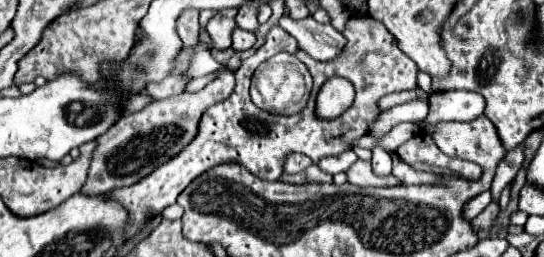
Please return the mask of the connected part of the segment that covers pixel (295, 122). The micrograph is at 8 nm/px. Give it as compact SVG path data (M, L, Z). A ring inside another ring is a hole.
M372 16L348 18L344 26L344 36L348 42L344 46L344 52L338 58L330 62L316 62L304 50L298 48L298 44L294 42L294 38L290 38L286 30L282 30L280 26L274 26L266 38L266 44L258 48L254 56L244 60L242 66L236 70L234 92L226 100L206 108L206 112L200 118L194 142L190 142L180 154L170 158L170 162L154 170L154 174L142 178L142 182L128 188L116 188L110 192L114 200L118 200L130 212L128 226L126 226L126 240L132 240L136 234L140 234L154 214L160 214L166 206L174 204L178 194L194 178L198 178L202 172L210 170L212 166L234 160L234 162L244 164L254 176L262 180L278 180L284 174L284 160L288 154L292 152L306 154L316 164L324 156L338 156L350 150L358 138L370 132L372 122L376 122L376 118L380 116L378 100L382 96L418 86L418 80L416 80L418 68L398 48L396 38L386 30L382 22L374 20ZM278 52L294 54L298 60L302 60L308 66L314 78L314 88L312 88L308 104L294 116L278 116L272 112L264 112L250 100L250 80L252 80L254 70ZM332 76L342 76L350 80L352 86L356 88L356 100L348 108L348 112L344 112L342 116L334 120L318 120L314 116L316 94L320 86Z

